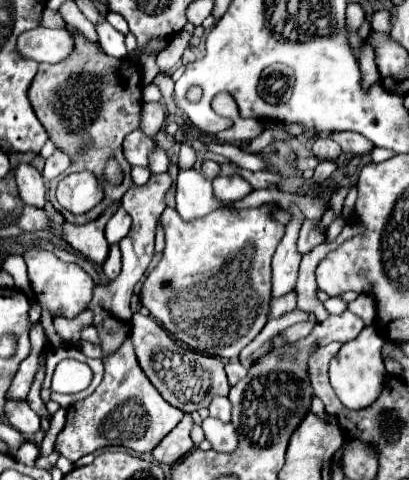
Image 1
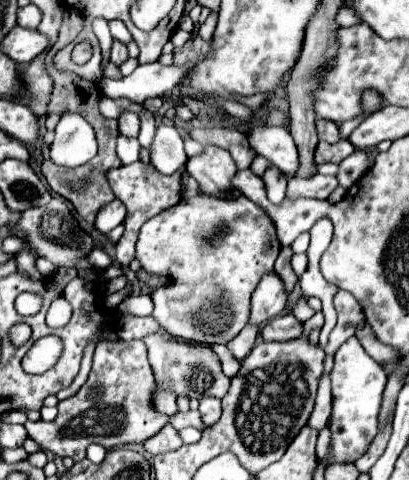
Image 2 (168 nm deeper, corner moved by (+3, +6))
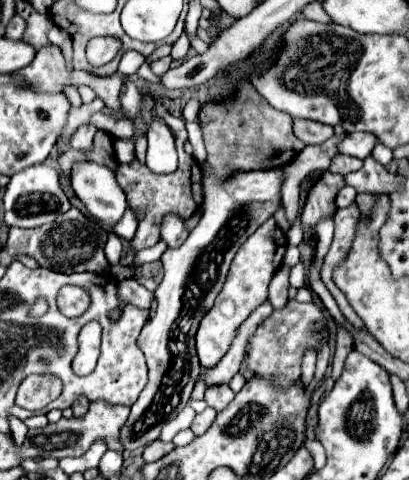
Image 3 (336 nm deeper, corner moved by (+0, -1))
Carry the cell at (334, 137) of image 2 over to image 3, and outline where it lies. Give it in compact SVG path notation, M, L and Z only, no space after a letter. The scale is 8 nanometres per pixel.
M294 119L294 135L302 139L306 145L324 143L334 135L334 129L326 123L310 121L310 119Z

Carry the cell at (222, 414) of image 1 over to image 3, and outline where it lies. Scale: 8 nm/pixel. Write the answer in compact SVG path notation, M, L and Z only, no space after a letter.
M206 407L202 413L198 413L198 415L194 417L192 425L190 425L190 429L194 431L194 435L202 435L202 433L206 433L208 427L212 425L214 417L216 417L216 411L214 411L212 407Z

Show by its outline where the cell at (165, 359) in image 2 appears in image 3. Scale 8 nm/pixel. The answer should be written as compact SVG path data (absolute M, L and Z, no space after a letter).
M216 385L206 389L206 401L216 411L222 411L232 399L234 399L234 391L228 385Z

